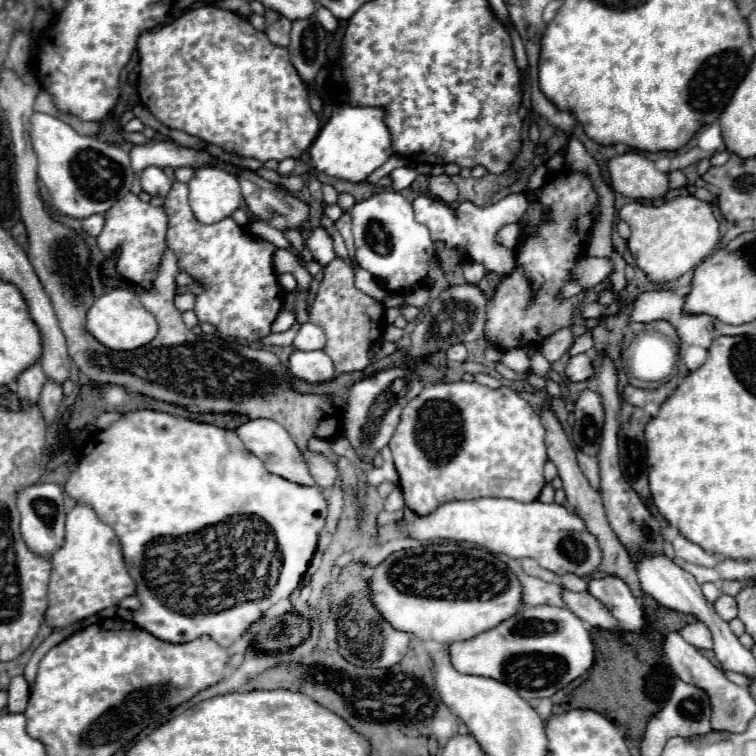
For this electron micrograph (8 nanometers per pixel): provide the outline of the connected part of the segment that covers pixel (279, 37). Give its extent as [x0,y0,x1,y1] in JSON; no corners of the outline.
[266,11,292,47]

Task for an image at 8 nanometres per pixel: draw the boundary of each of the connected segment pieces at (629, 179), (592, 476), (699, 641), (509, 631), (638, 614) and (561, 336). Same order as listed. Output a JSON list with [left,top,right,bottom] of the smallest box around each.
[[608,151,670,199],[578,451,600,491],[680,621,712,649],[446,607,594,699],[588,577,646,631],[538,329,574,363]]

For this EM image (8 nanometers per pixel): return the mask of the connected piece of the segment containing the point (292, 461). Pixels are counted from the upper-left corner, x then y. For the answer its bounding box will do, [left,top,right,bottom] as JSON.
[236,419,314,487]

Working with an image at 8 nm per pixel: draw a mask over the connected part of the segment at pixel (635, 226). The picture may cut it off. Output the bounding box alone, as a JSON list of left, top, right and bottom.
[620,195,720,285]

